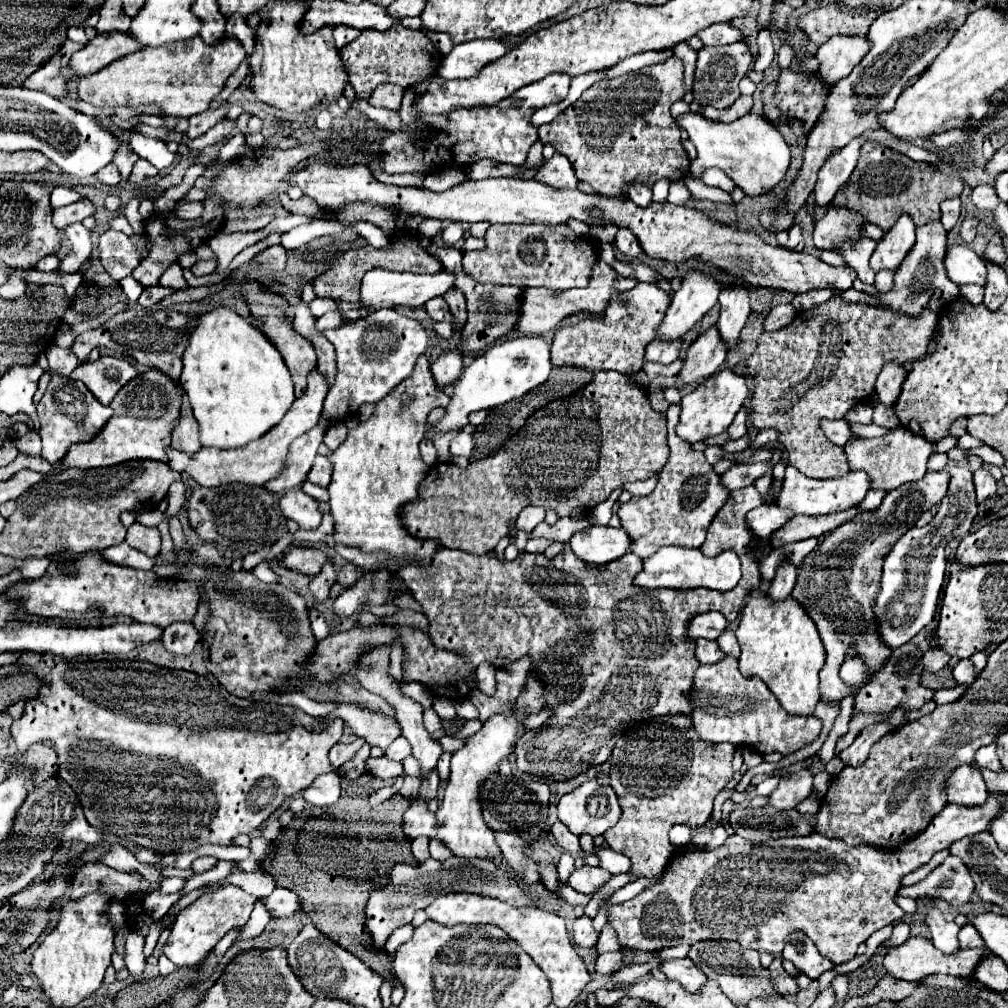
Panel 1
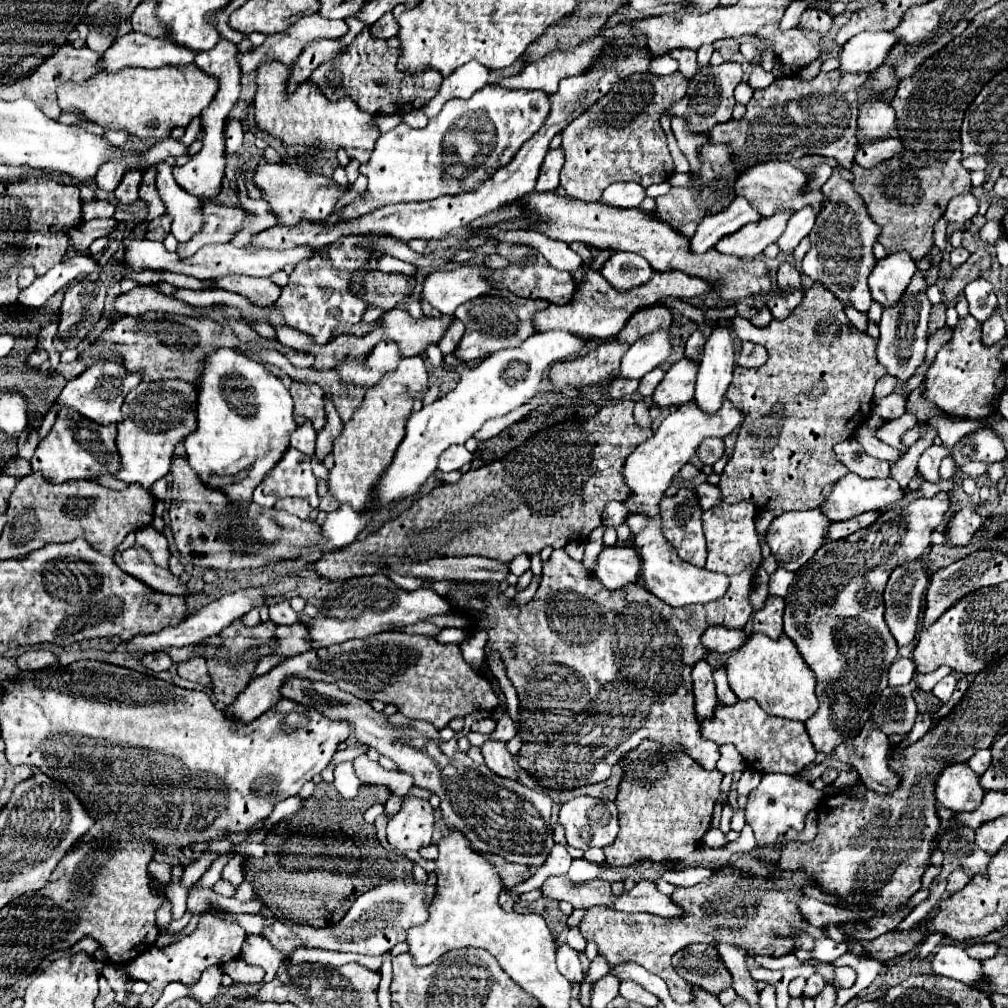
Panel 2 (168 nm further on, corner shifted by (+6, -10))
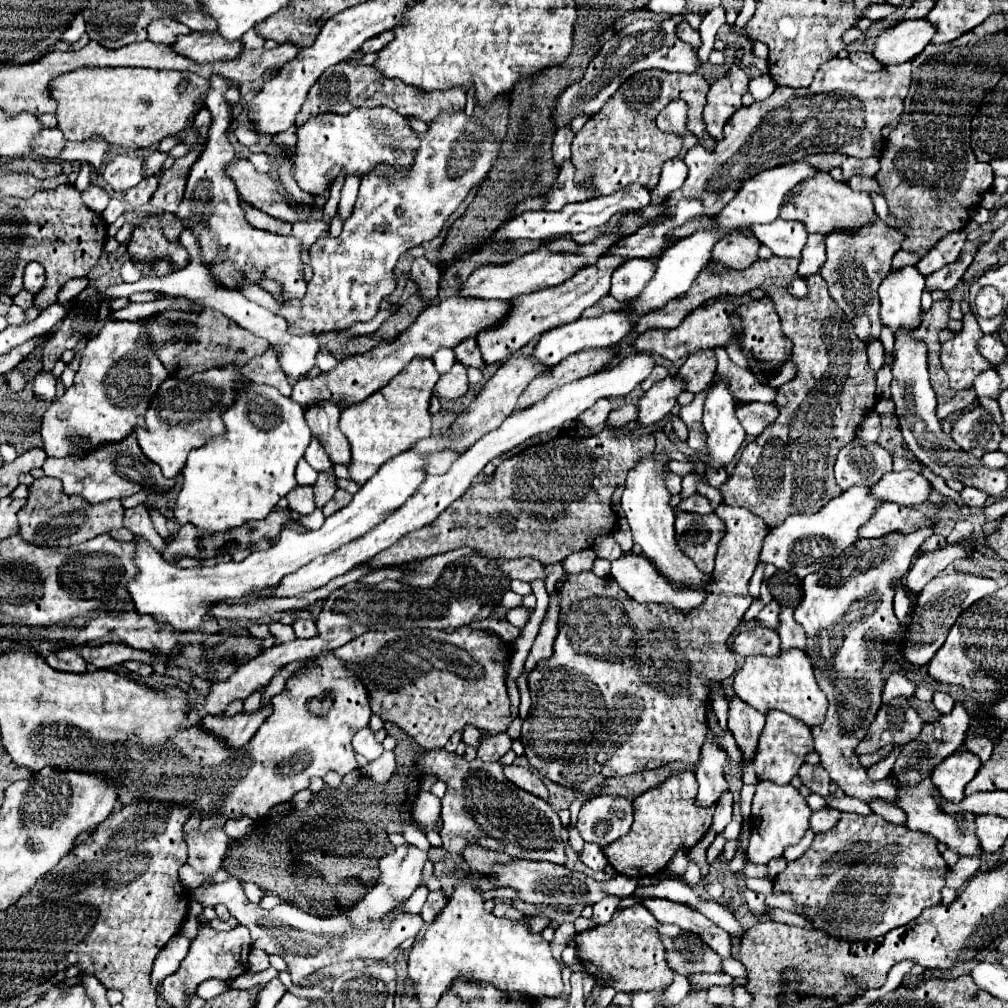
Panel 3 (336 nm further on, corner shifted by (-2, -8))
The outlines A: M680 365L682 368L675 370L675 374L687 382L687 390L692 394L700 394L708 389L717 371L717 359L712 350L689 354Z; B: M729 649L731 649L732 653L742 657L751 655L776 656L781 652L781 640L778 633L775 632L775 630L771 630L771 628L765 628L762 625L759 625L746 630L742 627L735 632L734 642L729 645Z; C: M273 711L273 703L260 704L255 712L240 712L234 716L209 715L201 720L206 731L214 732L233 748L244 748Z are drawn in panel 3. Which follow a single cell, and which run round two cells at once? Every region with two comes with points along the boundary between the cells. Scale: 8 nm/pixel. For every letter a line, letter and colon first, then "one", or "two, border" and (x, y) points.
A: one
B: one
C: one

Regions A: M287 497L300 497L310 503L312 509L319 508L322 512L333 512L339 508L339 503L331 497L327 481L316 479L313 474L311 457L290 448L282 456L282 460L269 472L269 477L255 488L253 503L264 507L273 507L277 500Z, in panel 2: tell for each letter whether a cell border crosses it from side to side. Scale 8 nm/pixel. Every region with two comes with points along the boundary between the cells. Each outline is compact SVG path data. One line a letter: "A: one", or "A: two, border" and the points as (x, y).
A: two, border (319, 480), (316, 483), (319, 507)

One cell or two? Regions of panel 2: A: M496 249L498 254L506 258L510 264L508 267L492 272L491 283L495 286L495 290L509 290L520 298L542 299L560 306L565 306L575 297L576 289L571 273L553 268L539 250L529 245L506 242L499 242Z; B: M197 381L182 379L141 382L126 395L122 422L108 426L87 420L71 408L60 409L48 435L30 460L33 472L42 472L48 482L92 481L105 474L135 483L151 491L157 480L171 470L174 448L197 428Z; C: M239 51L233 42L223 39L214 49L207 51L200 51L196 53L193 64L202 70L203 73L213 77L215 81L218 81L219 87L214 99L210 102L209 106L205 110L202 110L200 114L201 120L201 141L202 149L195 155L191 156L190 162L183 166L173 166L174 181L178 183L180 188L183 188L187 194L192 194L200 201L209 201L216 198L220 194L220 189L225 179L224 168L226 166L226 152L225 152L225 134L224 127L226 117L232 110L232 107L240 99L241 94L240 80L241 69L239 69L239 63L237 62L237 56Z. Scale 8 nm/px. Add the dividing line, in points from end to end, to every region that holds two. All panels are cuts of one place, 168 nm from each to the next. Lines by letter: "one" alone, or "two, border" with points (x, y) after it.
A: one
B: two, border (117, 425), (115, 444), (120, 459), (120, 468), (116, 475)
C: one

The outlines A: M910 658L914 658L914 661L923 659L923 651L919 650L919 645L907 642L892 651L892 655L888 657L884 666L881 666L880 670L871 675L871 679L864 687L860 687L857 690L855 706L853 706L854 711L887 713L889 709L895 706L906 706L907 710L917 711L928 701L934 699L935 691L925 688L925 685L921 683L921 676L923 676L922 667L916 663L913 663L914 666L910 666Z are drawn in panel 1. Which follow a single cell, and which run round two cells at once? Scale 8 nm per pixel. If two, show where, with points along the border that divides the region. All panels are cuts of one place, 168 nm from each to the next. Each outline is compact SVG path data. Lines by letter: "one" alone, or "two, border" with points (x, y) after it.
A: one

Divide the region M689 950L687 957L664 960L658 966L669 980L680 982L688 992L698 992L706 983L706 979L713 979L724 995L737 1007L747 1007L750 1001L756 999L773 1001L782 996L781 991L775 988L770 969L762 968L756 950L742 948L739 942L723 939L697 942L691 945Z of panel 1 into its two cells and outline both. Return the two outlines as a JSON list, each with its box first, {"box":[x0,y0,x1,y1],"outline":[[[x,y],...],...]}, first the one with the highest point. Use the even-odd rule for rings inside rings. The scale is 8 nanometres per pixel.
[{"box":[687,940,781,1007],"outline":[[[704,940],[690,947],[687,958],[706,974],[707,979],[713,979],[730,1001],[737,1007],[747,1007],[750,1001],[762,999],[773,1001],[781,997],[781,991],[776,990],[769,968],[762,968],[759,953],[756,950],[742,948],[739,942],[728,940]]]},{"box":[658,958,707,993],"outline":[[[690,958],[670,959],[660,962],[658,968],[669,980],[676,980],[688,992],[696,993],[706,983],[707,976]]]}]

